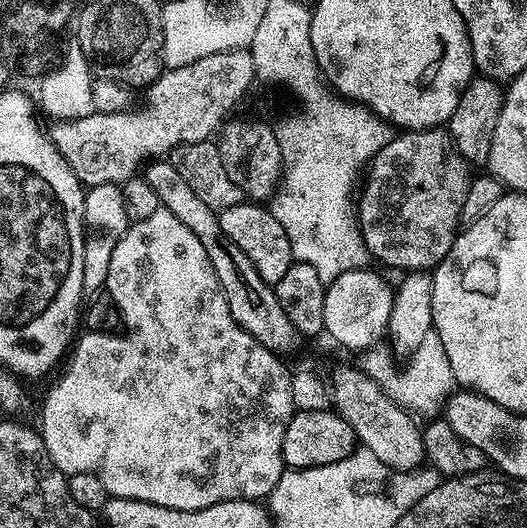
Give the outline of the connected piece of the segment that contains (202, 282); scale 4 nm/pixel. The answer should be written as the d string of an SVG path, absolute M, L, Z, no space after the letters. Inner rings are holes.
M163 207L154 211L150 219L131 222L118 247L114 247L104 289L120 310L123 324L129 325L132 330L125 337L88 331L84 333L84 338L81 336L71 346L70 356L63 366L64 374L49 387L48 394L44 397L44 410L40 413L38 432L44 438L46 451L50 451L50 459L54 459L56 466L66 475L82 471L98 475L108 494L113 497L145 501L178 511L198 511L214 507L214 503L227 501L260 501L271 495L286 468L282 455L282 439L294 412L292 373L280 362L283 360L277 354L262 347L262 343L251 337L236 322L234 315L230 315L230 307L226 307L226 295L222 295L218 275L214 275L214 267L206 255L206 247L198 243L198 235L194 235L194 231L186 227L186 223L174 219L174 215L170 215L170 211Z

